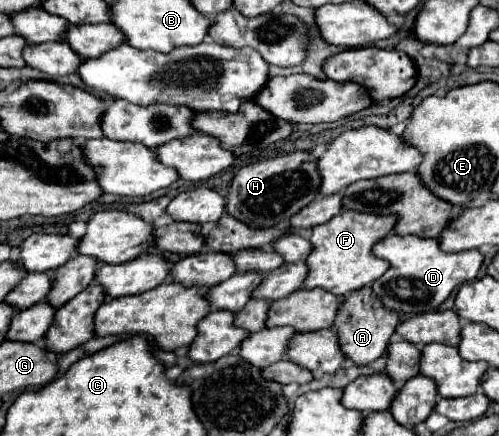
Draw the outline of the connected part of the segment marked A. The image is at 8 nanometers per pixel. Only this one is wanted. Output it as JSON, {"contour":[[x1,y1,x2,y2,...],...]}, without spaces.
{"contour":[[364,286,346,296,334,322,340,336,340,346,354,364,370,364,376,358,380,358,386,352,390,336,396,332,398,324,400,324,400,314,396,314,396,310,388,310,380,302,380,298,372,294,372,286]]}

